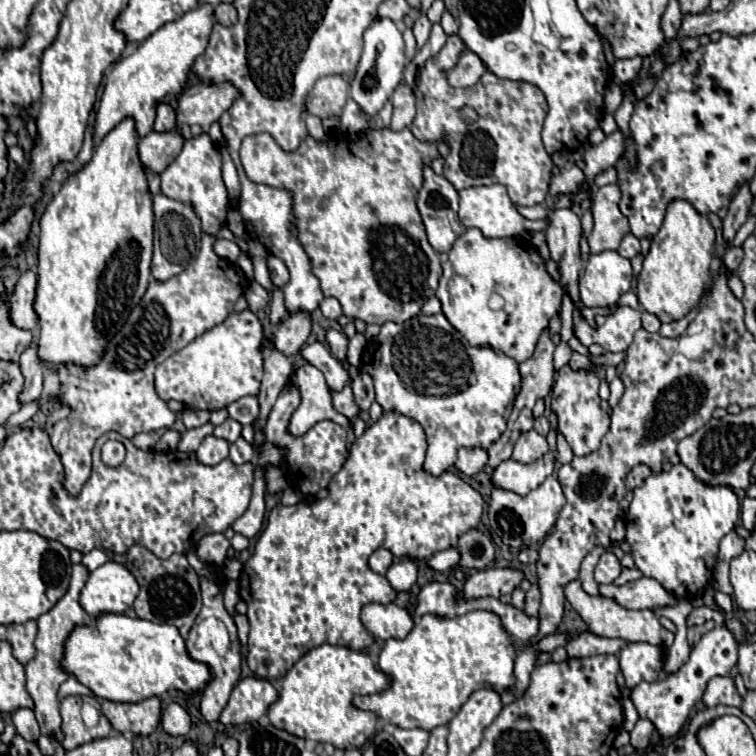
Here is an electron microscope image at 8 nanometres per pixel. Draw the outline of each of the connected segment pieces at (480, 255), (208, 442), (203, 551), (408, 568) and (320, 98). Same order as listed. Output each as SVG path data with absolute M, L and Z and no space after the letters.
M468 229L452 245L448 261L442 263L442 269L444 273L440 277L436 297L442 301L446 319L468 339L470 345L490 345L518 363L532 357L540 331L548 329L550 319L562 311L562 287L548 275L544 259L524 237L488 239L480 229Z
M208 435L202 439L196 455L204 465L218 465L222 459L228 457L228 441Z
M212 533L212 535L206 535L198 541L196 553L202 563L208 563L212 567L220 567L226 559L228 547L230 547L230 541L222 533Z
M406 559L406 561L396 561L396 563L388 569L386 579L390 581L390 585L392 585L396 591L410 591L412 585L416 583L416 573L418 573L416 561Z
M340 75L322 77L316 81L314 89L308 93L306 109L308 113L324 119L328 115L340 115L348 99L348 83Z

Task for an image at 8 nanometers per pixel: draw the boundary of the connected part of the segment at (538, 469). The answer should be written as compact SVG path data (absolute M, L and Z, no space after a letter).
M552 449L544 457L540 457L534 463L528 463L528 465L516 463L512 459L502 461L492 473L492 483L496 487L514 491L518 495L526 495L532 489L536 489L540 483L544 483L544 479L548 475L552 475L556 459L558 459L558 451Z

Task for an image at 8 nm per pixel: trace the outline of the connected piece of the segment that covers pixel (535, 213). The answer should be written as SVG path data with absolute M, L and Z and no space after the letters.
M532 205L532 207L518 207L518 211L520 211L526 219L546 219L552 209L546 207L546 205Z

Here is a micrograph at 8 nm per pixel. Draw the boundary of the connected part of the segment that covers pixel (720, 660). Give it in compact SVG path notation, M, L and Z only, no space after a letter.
M716 627L708 631L690 651L688 661L676 671L670 673L662 681L644 681L632 689L632 703L638 709L638 715L644 719L650 719L656 727L656 731L664 739L676 739L680 731L684 729L684 723L688 723L688 715L696 709L696 703L700 703L704 695L704 687L708 685L708 679L718 675L730 675L732 667L738 661L738 645L732 637L732 633L726 627Z

